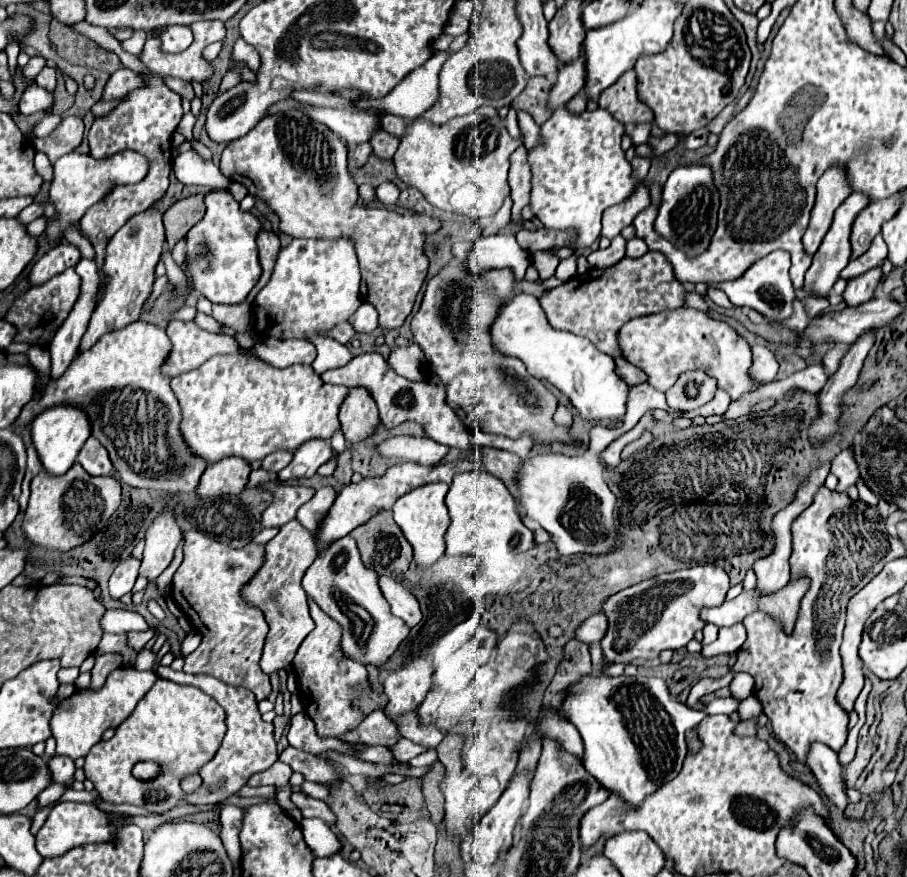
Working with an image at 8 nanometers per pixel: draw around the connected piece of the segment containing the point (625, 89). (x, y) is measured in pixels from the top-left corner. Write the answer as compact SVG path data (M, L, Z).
M634 70L624 72L624 76L616 80L616 84L606 88L598 102L600 102L600 108L608 110L622 124L654 120L654 112L646 104L640 104L640 100L636 98L636 72Z

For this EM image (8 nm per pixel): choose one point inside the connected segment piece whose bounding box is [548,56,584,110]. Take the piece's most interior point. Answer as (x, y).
(569, 83)

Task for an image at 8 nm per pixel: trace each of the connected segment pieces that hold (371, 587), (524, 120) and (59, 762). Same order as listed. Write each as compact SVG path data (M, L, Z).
M344 536L340 540L330 542L330 546L324 548L316 556L314 564L306 570L302 586L306 594L332 620L336 620L342 626L340 644L346 656L362 664L374 664L374 666L384 664L410 632L404 620L390 616L388 604L378 588L378 574L362 564L356 540L352 536Z
M518 110L518 124L520 124L520 130L522 130L524 146L530 150L530 148L536 144L538 128L540 128L540 126L532 120L532 116L530 116L526 110Z
M54 754L50 760L50 772L54 772L54 782L60 782L60 784L68 784L74 780L74 760L70 756L60 756L60 754Z

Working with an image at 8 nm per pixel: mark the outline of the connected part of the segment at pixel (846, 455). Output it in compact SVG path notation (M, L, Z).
M852 446L844 448L832 462L834 462L834 472L836 472L838 480L840 480L840 484L838 484L836 490L838 492L846 492L846 488L852 486L852 484L856 484L856 480L860 476L860 470L858 470Z

